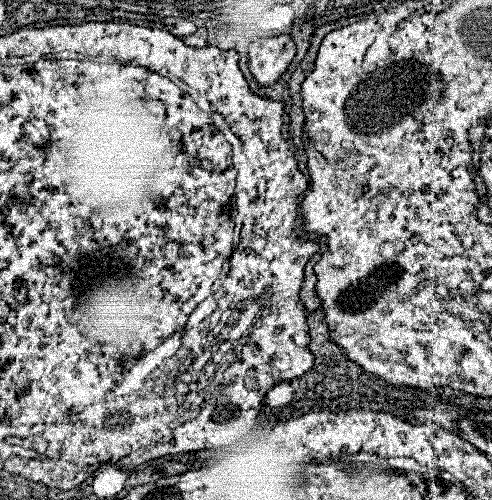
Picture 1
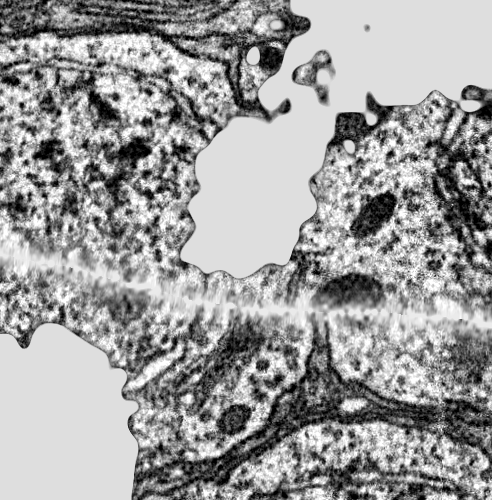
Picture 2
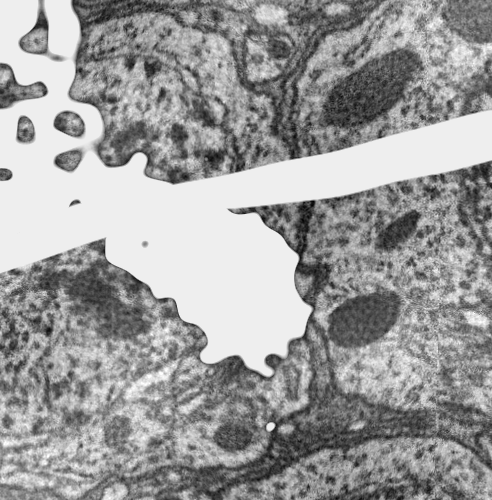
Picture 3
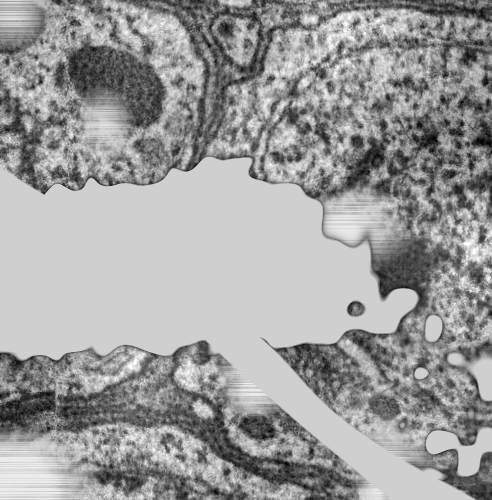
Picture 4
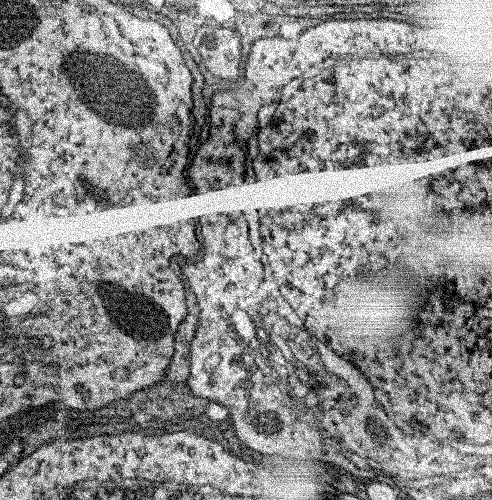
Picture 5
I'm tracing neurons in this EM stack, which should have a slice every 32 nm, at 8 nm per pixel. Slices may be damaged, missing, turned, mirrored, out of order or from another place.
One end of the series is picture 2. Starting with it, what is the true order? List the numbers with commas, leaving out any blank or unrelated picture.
2, 3, 5, 4, 1

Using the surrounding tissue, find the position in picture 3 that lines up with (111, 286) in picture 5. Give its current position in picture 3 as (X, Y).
(389, 293)

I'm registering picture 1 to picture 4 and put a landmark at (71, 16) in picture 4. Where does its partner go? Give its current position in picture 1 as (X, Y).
(428, 27)

